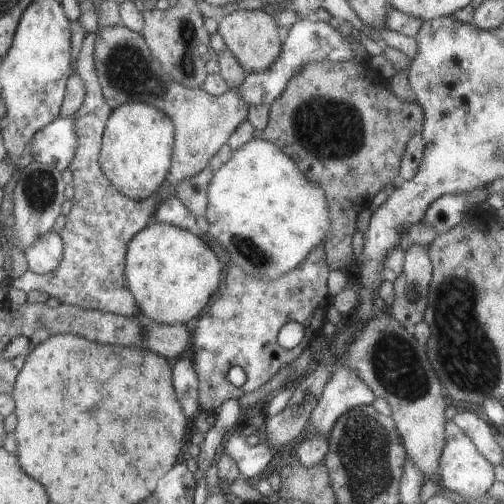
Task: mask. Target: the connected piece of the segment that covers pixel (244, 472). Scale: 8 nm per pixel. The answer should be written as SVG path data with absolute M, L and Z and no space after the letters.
M234 432L230 436L224 447L224 452L234 460L241 476L250 481L253 481L253 478L272 462L276 451L272 446L268 446L268 442L265 440L251 446L246 442L246 438L241 437L238 432Z

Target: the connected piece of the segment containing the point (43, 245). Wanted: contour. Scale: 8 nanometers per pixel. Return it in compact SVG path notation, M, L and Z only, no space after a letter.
M46 232L44 236L36 238L36 242L26 248L25 255L32 272L48 274L60 266L64 256L64 242L58 233Z

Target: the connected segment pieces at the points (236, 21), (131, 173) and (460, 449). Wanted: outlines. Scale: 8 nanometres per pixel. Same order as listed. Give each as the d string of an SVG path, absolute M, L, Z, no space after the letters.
M263 9L239 10L218 20L218 33L225 40L226 46L232 51L246 74L264 72L272 68L282 52L283 41L274 21L274 17Z
M130 102L112 109L101 142L100 166L111 184L135 200L152 196L169 176L175 143L173 120L159 108Z
M453 420L445 422L445 447L440 457L442 485L468 502L484 496L496 482L493 465Z

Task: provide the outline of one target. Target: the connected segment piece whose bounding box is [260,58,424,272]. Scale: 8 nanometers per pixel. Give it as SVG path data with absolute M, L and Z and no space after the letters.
M351 58L349 61L330 61L328 59L322 60L322 62L308 62L304 64L300 71L296 72L290 80L286 88L282 91L282 94L278 95L278 98L272 102L270 105L270 118L266 125L266 128L262 131L260 135L264 140L272 142L286 154L290 156L298 168L304 172L304 176L312 182L312 184L318 184L322 190L324 190L324 196L326 196L326 202L330 202L330 212L332 212L332 226L326 240L324 240L323 246L325 248L325 253L327 257L328 266L331 270L345 270L352 271L353 265L355 263L354 254L352 253L352 236L357 230L357 218L358 214L364 210L364 208L369 208L372 199L381 189L386 188L392 180L396 179L396 187L400 184L400 164L402 162L402 154L406 150L406 144L408 140L418 132L422 132L424 126L424 110L422 105L418 102L405 103L404 100L400 100L394 93L390 91L388 80L375 69L369 59L358 60Z

